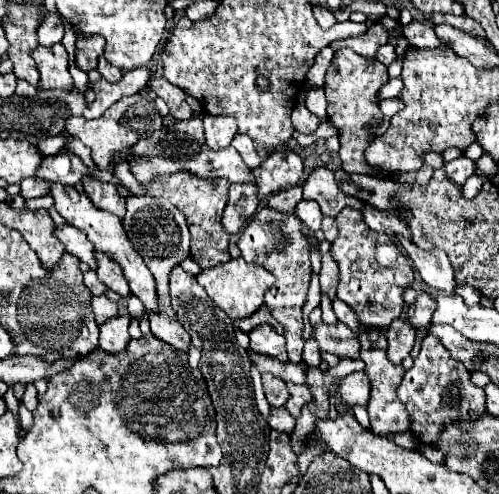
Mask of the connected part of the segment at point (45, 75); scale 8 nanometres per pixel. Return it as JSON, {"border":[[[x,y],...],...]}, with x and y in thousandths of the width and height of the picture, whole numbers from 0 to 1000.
{"border":[[[116,85],[104,93],[76,93],[64,105],[64,117],[80,142],[80,182],[144,182],[144,154],[136,146],[136,109],[132,97]]]}

